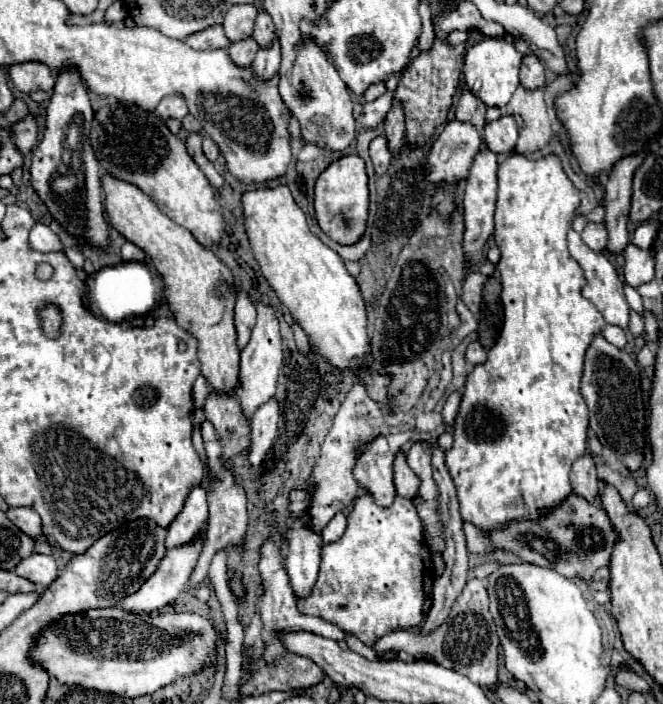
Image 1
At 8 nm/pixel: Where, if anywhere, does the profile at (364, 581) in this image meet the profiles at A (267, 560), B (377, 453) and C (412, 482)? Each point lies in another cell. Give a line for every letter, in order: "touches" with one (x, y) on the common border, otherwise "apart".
A: touches (318, 617)
B: touches (376, 502)
C: touches (404, 496)

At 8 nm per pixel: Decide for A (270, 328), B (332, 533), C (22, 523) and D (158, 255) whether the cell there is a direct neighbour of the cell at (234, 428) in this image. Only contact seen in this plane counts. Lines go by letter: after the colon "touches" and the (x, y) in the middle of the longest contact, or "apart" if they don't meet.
A: touches (241, 407)
B: apart
C: apart
D: touches (222, 393)

